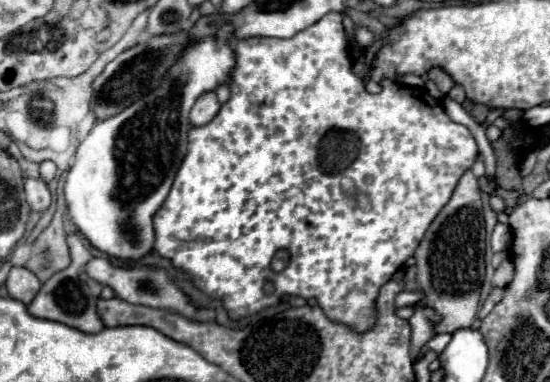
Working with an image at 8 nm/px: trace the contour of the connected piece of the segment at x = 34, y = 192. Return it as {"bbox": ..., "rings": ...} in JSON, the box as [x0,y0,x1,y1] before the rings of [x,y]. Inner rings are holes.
{"bbox":[25,179,51,213],"rings":[[[25,179],[25,193],[27,203],[33,211],[43,213],[51,205],[51,193],[47,189],[47,183],[41,179]]]}

